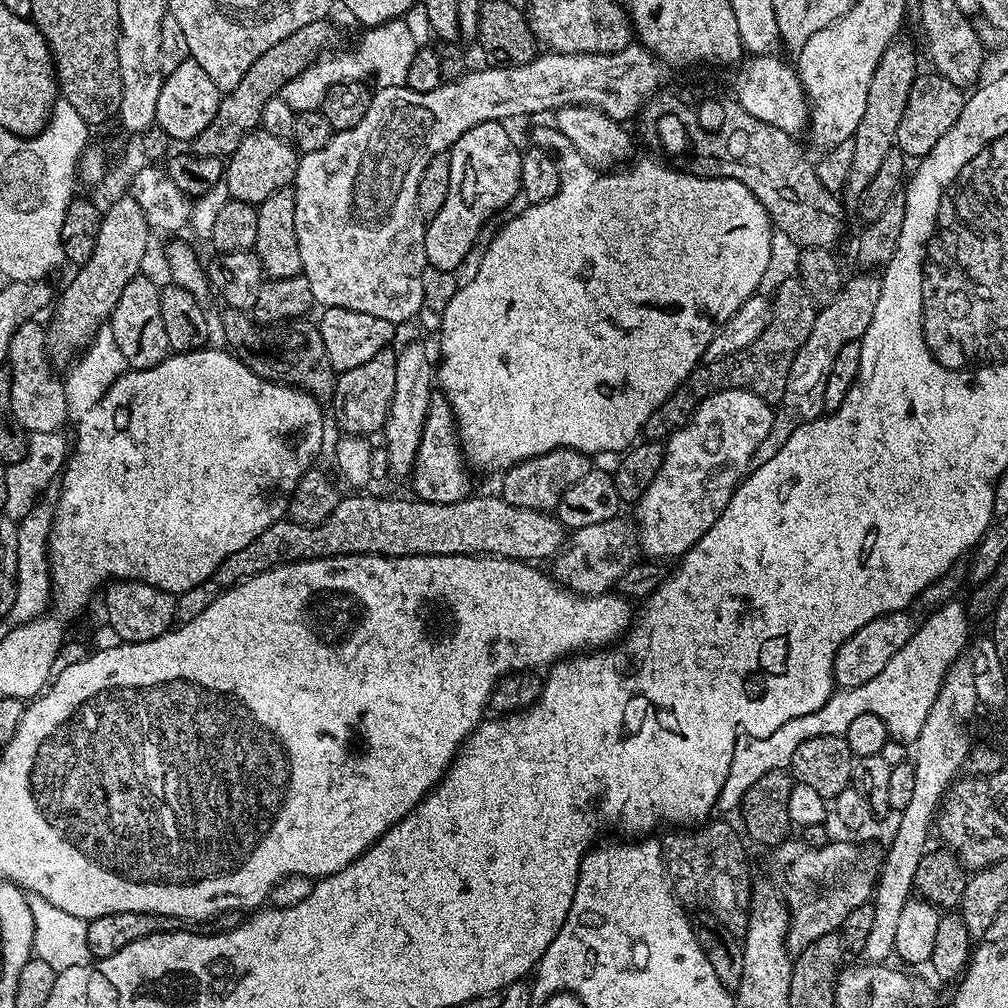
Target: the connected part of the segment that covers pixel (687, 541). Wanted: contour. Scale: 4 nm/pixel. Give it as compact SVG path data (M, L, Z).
M741 388L722 390L707 396L690 419L668 437L664 444L662 466L658 474L654 474L654 482L650 482L650 486L635 505L634 520L638 525L638 543L645 557L679 558L694 547L698 538L702 538L702 534L706 534L706 530L710 530L714 522L718 522L734 490L748 475L752 459L758 450L758 442L762 442L762 438L770 434L773 411L773 405L767 404L758 394Z

